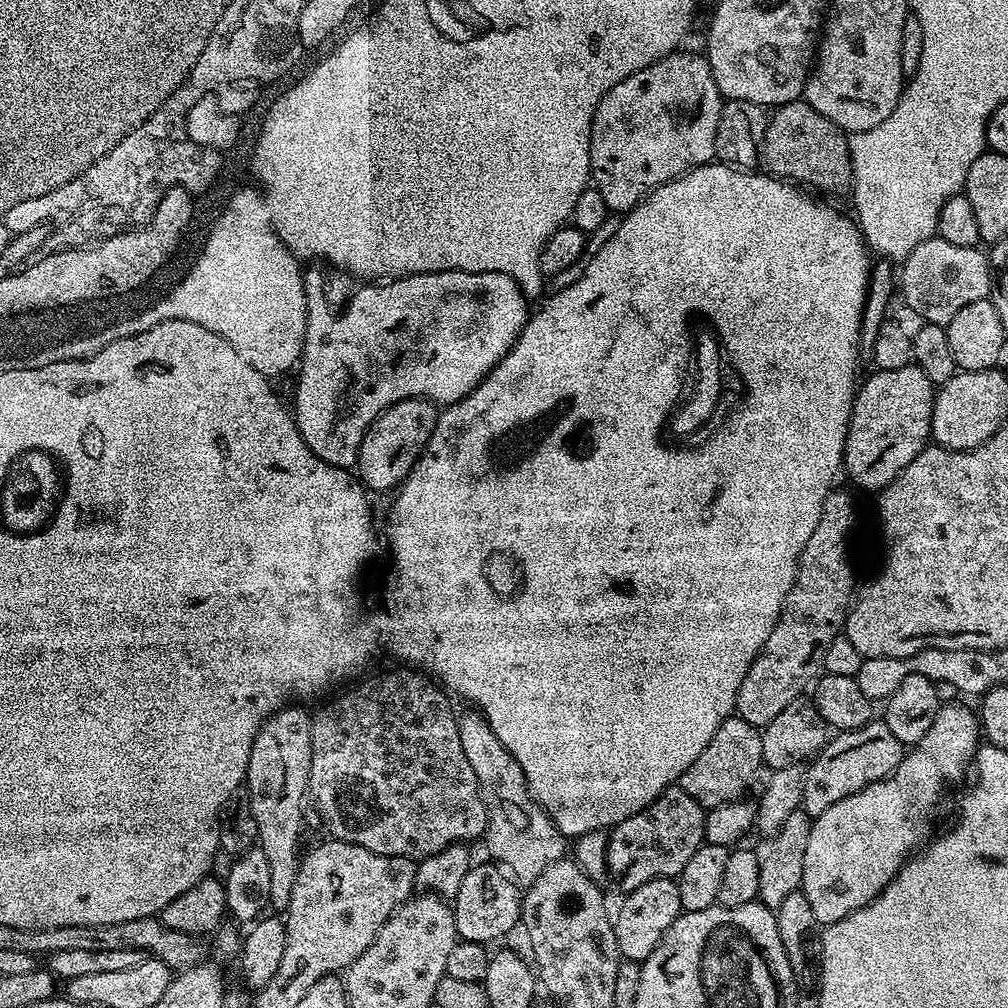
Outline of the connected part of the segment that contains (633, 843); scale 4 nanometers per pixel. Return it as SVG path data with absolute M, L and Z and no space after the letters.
M673 786L666 789L653 804L646 806L646 810L626 818L626 822L611 829L608 836L608 849L606 850L607 875L616 879L617 886L624 894L632 892L638 886L646 886L646 882L651 880L679 877L686 862L690 862L690 858L694 858L694 854L700 849L701 844L705 843L705 815L706 809L698 802L694 802L694 798L690 798L690 794L686 794L683 788Z

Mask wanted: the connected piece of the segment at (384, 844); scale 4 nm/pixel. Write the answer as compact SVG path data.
M416 670L404 671L408 672L392 672L381 680L372 680L369 684L362 685L357 692L348 692L345 696L338 697L333 704L326 705L320 713L316 712L311 717L313 761L310 762L308 786L311 803L314 808L316 804L316 812L331 839L357 844L374 854L401 856L419 862L461 842L473 842L479 836L481 839L488 830L488 806L474 769L466 758L466 750L462 750L458 716L457 713L452 713L452 708L448 705L449 693L431 675L421 674Z

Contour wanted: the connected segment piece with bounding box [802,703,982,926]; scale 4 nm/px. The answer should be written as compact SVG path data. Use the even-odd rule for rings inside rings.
M945 703L930 730L905 751L892 775L850 794L850 798L842 798L842 802L834 802L830 810L822 810L822 814L813 819L810 839L806 842L806 862L802 862L802 891L810 902L810 910L814 910L817 924L833 924L866 906L897 876L900 867L913 853L928 843L933 835L936 803L943 798L944 787L962 779L967 768L969 771L981 740L982 729L977 713L960 704Z

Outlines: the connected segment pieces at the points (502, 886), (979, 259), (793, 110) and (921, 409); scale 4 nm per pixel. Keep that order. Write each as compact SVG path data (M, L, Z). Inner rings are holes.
M473 863L466 878L462 878L462 886L458 886L452 909L457 937L485 946L491 945L491 940L502 939L522 920L521 889L495 863L487 863Z
M937 236L919 243L902 262L901 268L902 294L909 308L920 316L921 321L944 327L947 327L947 324L953 320L954 314L958 314L958 310L962 310L962 307L968 306L971 302L987 299L991 295L994 282L987 255L979 247L951 245L950 242Z
M803 98L779 105L773 112L767 117L760 141L763 167L771 175L817 193L845 191L852 183L852 167L844 129L822 118Z
M915 363L902 366L902 370L876 370L868 381L859 385L855 400L852 401L852 420L848 423L848 433L844 435L843 471L860 488L873 494L879 493L918 454L929 447L932 434L932 401L934 385Z

